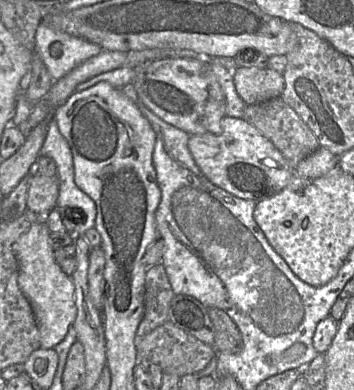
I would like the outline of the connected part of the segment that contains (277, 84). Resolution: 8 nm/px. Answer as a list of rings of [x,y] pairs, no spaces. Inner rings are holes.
[[[240,67],[233,71],[234,84],[246,104],[281,97],[285,89],[283,74],[272,68]]]

